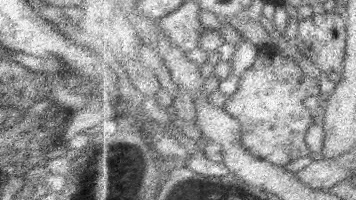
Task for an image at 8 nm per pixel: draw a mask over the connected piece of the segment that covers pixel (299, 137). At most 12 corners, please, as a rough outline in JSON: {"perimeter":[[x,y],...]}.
{"perimeter":[[261,53],[225,108],[245,148],[284,167],[313,156],[322,86],[300,56]]}

